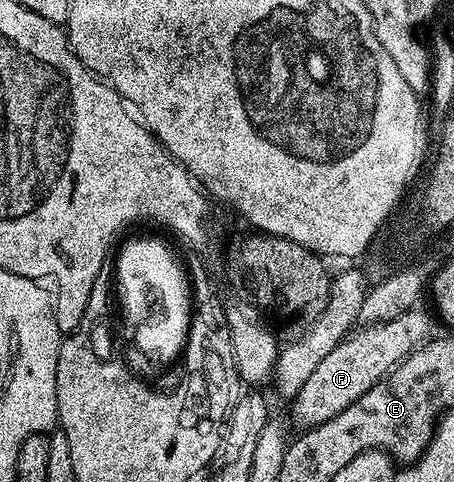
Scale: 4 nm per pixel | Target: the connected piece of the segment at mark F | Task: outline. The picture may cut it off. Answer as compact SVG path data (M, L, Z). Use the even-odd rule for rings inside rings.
M422 307L409 309L391 321L376 321L355 328L353 332L328 355L312 371L312 376L300 387L298 394L289 402L290 413L299 426L299 430L314 429L318 425L328 423L344 407L348 407L364 395L364 391L372 388L386 374L391 373L412 350L418 348L431 336L430 317Z

